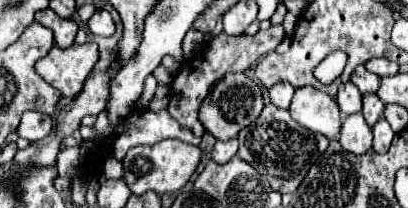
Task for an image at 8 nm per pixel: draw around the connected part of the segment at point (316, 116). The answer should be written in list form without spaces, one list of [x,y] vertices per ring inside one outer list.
[[[304,86],[296,90],[288,110],[298,124],[330,140],[340,132],[340,108],[336,100],[316,88]]]

